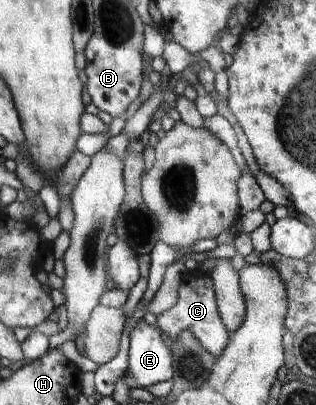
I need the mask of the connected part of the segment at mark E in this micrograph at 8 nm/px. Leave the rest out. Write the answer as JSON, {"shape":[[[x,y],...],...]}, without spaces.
{"shape":[[[140,320],[130,333],[128,375],[138,383],[138,388],[148,387],[160,381],[172,379],[172,356],[161,337],[162,332],[144,320]]]}

